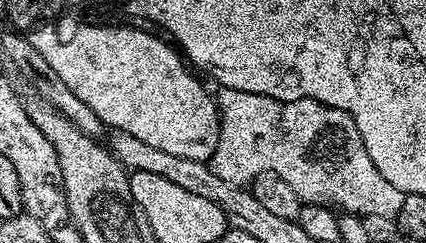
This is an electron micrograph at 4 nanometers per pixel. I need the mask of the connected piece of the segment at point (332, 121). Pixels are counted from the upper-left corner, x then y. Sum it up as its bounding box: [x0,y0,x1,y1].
[208,86,406,219]

